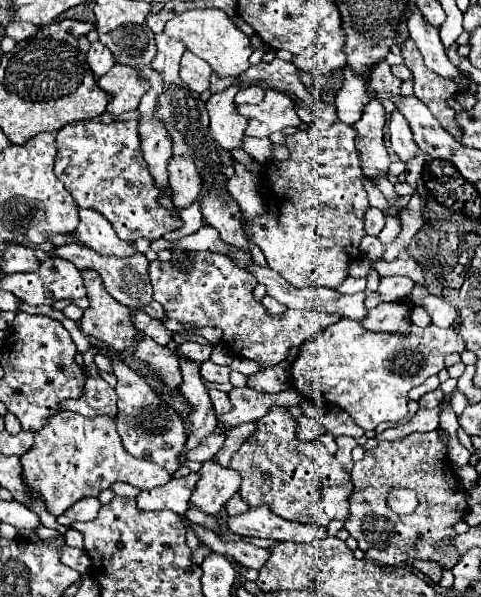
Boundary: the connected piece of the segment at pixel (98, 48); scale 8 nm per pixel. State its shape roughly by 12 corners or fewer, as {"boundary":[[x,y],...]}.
{"boundary":[[93,42],[87,64],[101,78],[115,62],[109,48]]}

